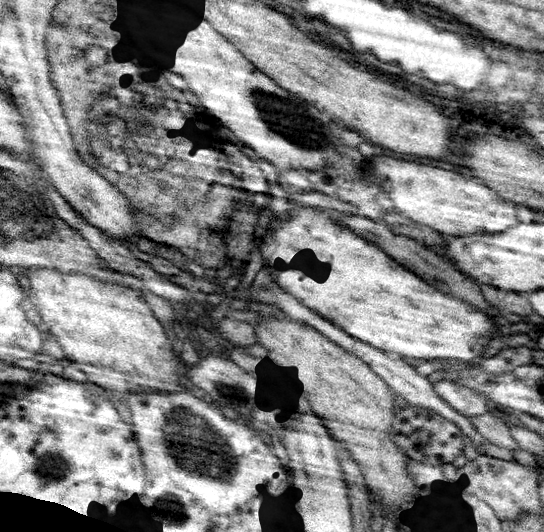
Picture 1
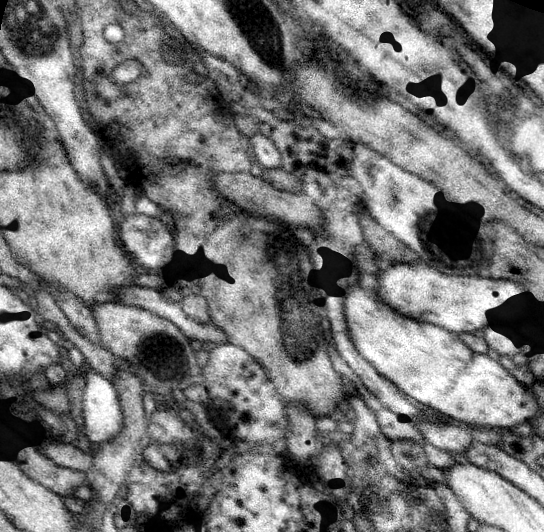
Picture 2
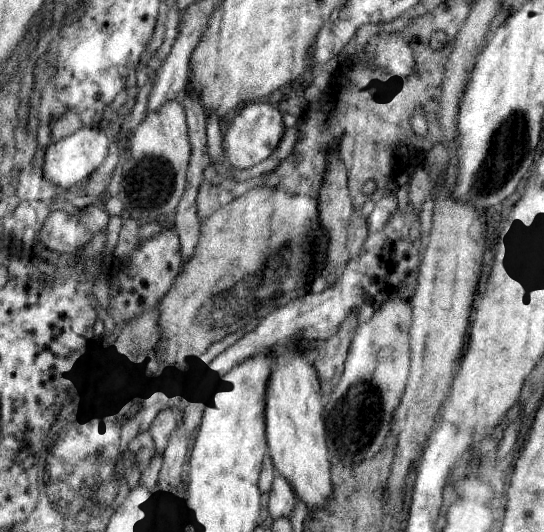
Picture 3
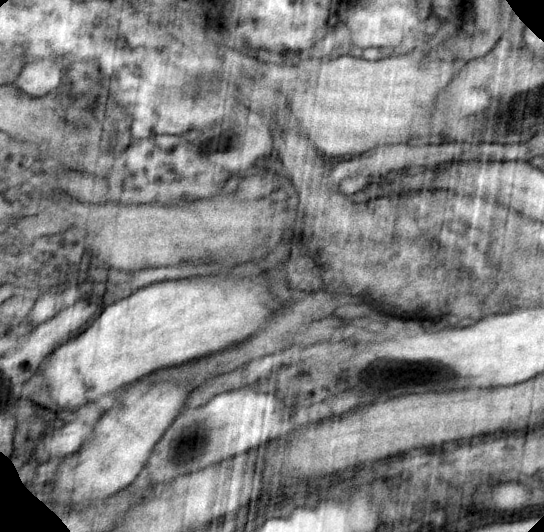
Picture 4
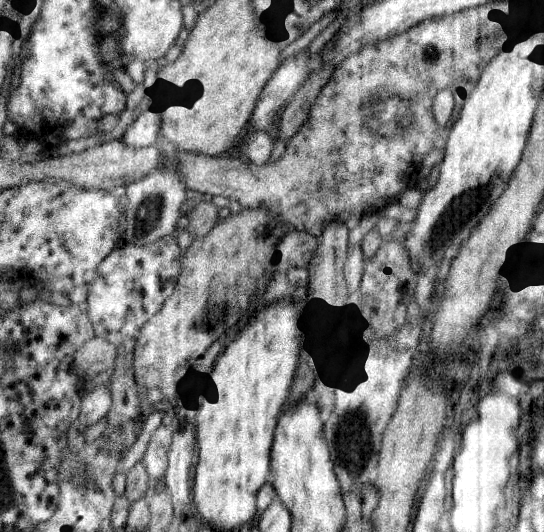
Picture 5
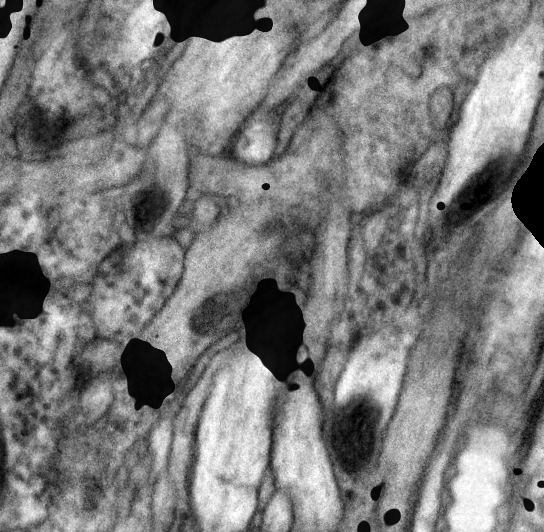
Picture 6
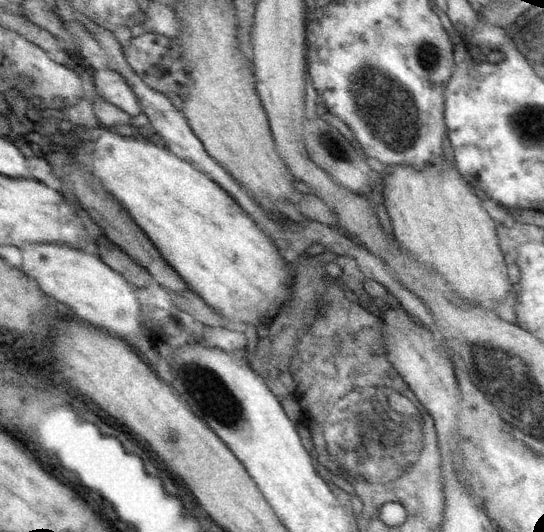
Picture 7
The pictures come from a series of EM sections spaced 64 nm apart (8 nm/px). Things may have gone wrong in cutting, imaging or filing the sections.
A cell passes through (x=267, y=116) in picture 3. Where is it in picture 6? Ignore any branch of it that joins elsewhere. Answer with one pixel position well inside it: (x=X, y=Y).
(x=255, y=146)

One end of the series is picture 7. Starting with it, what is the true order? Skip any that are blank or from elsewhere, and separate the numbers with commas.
7, 1, 4, 5, 6, 2, 3

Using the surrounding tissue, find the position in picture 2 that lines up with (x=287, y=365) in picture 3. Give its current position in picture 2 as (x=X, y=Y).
(x=370, y=285)

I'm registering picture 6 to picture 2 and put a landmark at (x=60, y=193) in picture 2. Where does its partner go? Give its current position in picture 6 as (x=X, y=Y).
(x=271, y=42)

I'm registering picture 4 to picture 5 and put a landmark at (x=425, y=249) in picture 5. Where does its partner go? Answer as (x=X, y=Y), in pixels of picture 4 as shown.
(x=384, y=371)

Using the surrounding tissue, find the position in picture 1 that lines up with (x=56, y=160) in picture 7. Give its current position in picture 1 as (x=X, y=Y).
(x=507, y=317)

